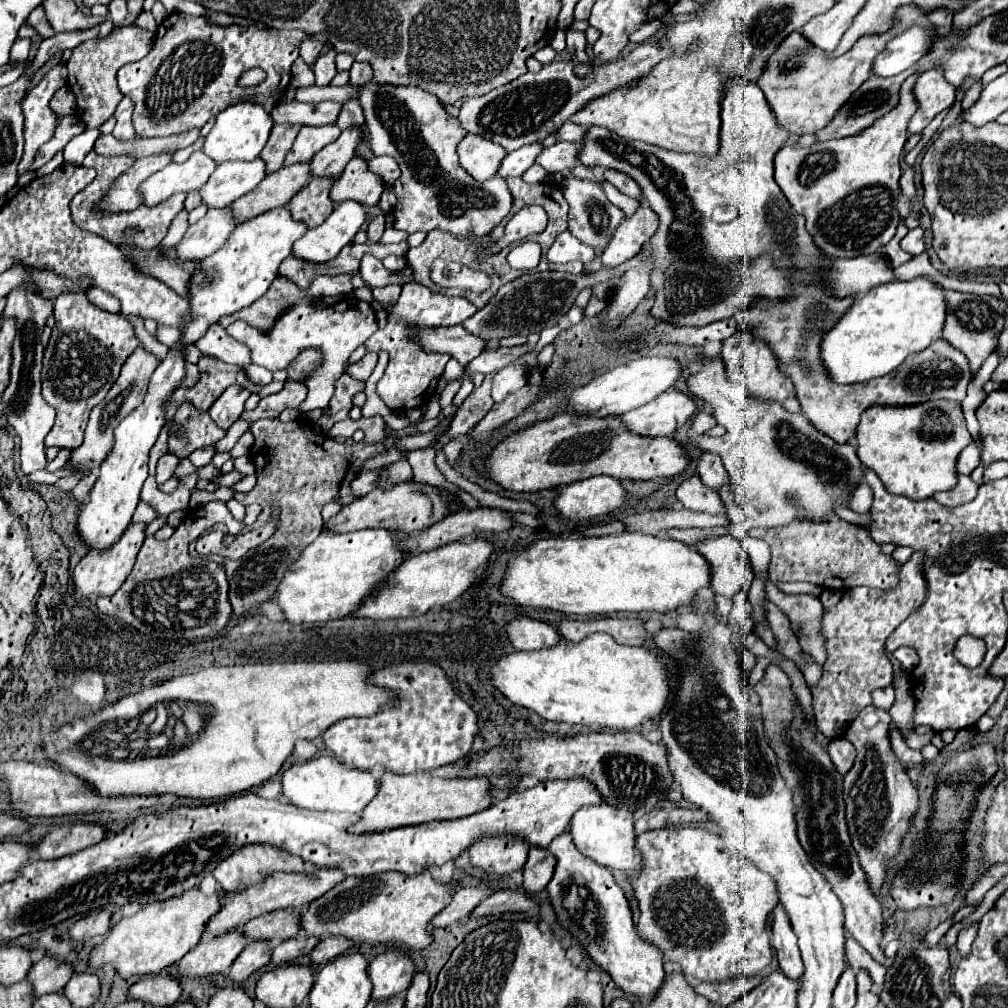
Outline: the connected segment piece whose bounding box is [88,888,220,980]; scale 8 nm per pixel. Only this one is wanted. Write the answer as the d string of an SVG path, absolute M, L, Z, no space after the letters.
M196 888L184 892L180 898L146 904L140 912L136 912L130 918L122 918L118 924L110 928L108 938L98 942L90 952L88 968L100 970L106 964L112 964L118 976L124 980L134 976L158 974L164 968L182 960L200 942L204 934L204 924L218 910L220 910L218 894L204 896Z

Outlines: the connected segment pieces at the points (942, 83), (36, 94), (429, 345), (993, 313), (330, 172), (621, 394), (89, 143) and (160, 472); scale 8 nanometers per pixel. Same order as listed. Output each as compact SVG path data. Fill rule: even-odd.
M942 66L928 70L918 76L914 86L914 96L918 100L918 112L908 122L908 132L922 132L942 110L950 108L956 98L956 88L946 82Z
M64 62L56 64L32 90L26 92L26 96L20 102L28 132L24 132L26 146L24 146L24 156L18 164L18 176L30 172L36 152L44 142L50 142L50 138L54 136L58 116L52 112L50 100L60 88L66 86L66 76L68 76L66 64Z
M460 324L450 328L428 328L428 326L408 326L410 338L424 350L424 352L436 352L436 354L448 354L450 358L462 362L470 362L476 358L486 342L478 336L472 336L466 332Z
M954 290L946 292L946 302L948 302L948 308L946 308L948 316L946 316L942 338L948 340L954 348L962 350L970 360L972 372L978 372L980 364L996 350L996 340L998 340L1000 332L1004 330L1006 302L996 296L962 294L962 292L954 292Z
M350 126L350 130L342 130L336 142L324 146L312 158L310 164L312 176L340 176L348 160L356 154L360 142L362 142L362 130L358 130L358 126Z
M642 356L636 360L630 360L628 364L622 364L586 386L574 390L568 400L570 400L570 410L576 414L590 414L590 416L612 416L612 414L624 414L628 410L634 410L646 402L652 402L658 398L658 394L670 390L676 380L682 376L684 364L678 358L666 358L666 356Z
M92 128L92 130L86 130L86 132L78 134L76 138L72 138L72 142L66 144L66 148L64 148L64 162L82 164L82 160L92 150L94 140L98 136L100 136L100 128Z
M164 454L160 460L158 460L158 470L156 470L156 482L158 484L164 484L168 478L172 478L176 466L178 466L178 458L174 454Z

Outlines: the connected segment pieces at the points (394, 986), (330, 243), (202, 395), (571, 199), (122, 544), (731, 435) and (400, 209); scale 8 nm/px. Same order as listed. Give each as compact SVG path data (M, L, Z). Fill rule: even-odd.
M386 950L368 966L372 982L372 1000L388 1000L406 992L414 976L414 962L398 950Z
M346 200L336 204L334 212L324 220L324 224L310 228L296 244L294 254L310 262L328 262L338 256L338 252L352 242L354 234L366 222L368 212L360 202Z
M198 362L198 368L200 368L200 380L196 382L196 386L192 388L178 388L174 390L174 398L170 398L170 402L166 404L166 418L172 420L172 428L176 426L174 424L174 412L176 408L184 402L184 400L190 400L196 408L200 410L208 410L214 400L232 384L240 384L260 396L268 396L268 394L274 394L278 390L282 390L284 382L270 382L266 386L262 384L252 384L246 376L246 372L242 368L236 368L236 366L226 366L224 362Z
M564 178L562 180L562 192L570 204L570 212L568 212L570 232L580 242L592 246L594 250L604 250L626 214L606 198L606 194L602 192L602 188L596 182L578 180L578 178Z
M132 524L126 528L124 536L114 544L110 546L110 550L102 550L102 552L88 552L80 562L78 566L74 568L74 574L72 574L72 580L74 580L74 592L72 592L72 598L76 602L80 600L90 600L92 596L94 598L100 598L100 596L110 596L114 594L122 582L128 578L132 566L134 566L134 560L136 560L136 554L140 550L144 542L144 524Z
M706 358L704 368L688 378L688 388L692 394L702 398L712 408L716 422L726 428L726 434L720 438L692 436L690 442L704 450L720 454L724 468L728 470L734 482L736 502L750 518L752 528L776 528L786 526L794 520L824 522L830 514L836 514L838 506L848 506L850 494L856 490L860 482L864 482L864 466L856 458L854 446L838 444L820 430L814 430L814 426L810 426L810 420L802 414L788 414L776 404L768 406L754 400L742 384L732 384L726 380L724 364L720 358Z
M368 82L368 86L358 86L358 100L366 114L366 128L370 134L370 146L374 154L388 154L394 156L400 164L402 176L394 182L394 194L398 198L394 208L394 228L406 232L418 230L446 230L458 234L462 238L474 236L478 242L488 242L486 234L510 212L512 196L504 178L500 180L486 180L476 182L462 170L458 164L458 142L466 136L462 126L458 126L458 118L452 118L444 104L434 98L434 94L426 94L414 86L378 86L376 82Z

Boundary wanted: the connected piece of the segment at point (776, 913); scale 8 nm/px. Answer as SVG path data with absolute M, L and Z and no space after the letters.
M780 902L774 904L774 910L770 914L772 914L772 944L776 948L778 964L788 978L798 978L804 972L804 964L796 944L798 942L796 934L790 926L790 918L786 918L786 910Z

